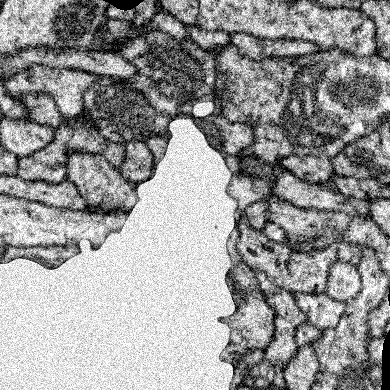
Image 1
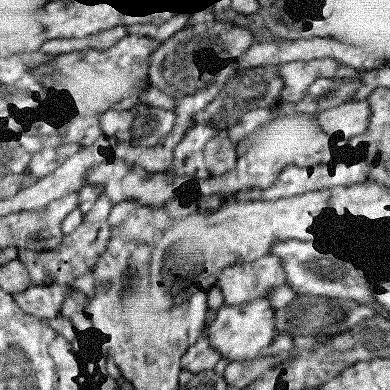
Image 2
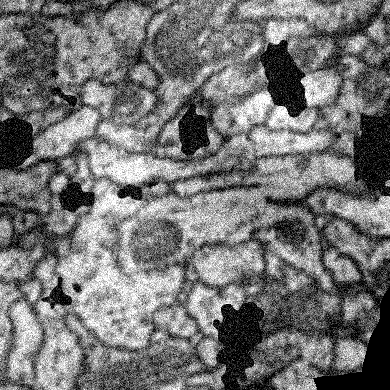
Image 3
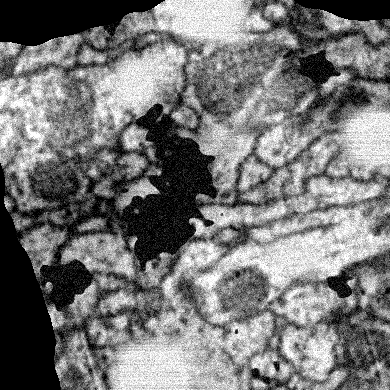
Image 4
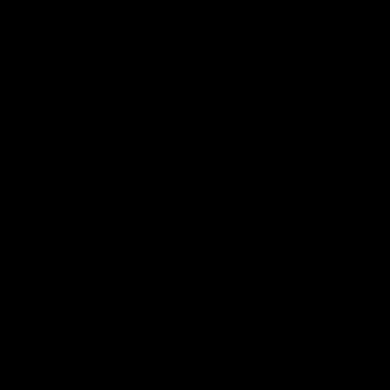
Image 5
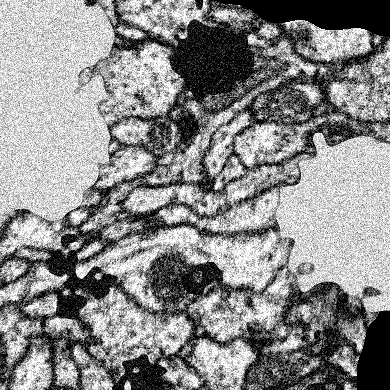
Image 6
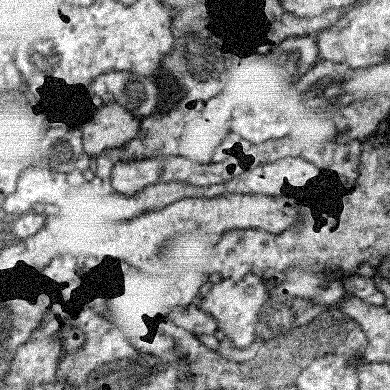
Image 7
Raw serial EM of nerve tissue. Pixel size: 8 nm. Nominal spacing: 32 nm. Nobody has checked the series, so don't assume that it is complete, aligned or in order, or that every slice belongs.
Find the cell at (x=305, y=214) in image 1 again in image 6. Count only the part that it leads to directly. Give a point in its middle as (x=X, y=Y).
(x=42, y=230)

